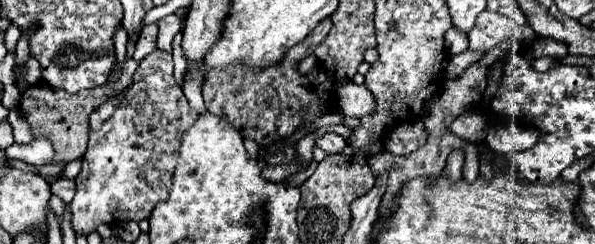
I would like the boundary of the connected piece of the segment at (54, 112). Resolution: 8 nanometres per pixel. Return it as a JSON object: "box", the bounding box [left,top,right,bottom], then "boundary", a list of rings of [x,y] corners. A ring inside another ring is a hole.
{"box":[18,59,138,165],"boundary":[[[126,59],[124,63],[118,63],[114,61],[112,65],[112,73],[118,73],[116,81],[108,81],[96,89],[88,89],[88,91],[78,91],[78,93],[68,93],[68,91],[60,91],[60,89],[54,89],[50,87],[46,81],[38,81],[36,85],[28,85],[22,93],[20,93],[20,101],[18,101],[18,111],[20,115],[30,123],[30,131],[32,131],[32,137],[38,139],[38,137],[44,137],[52,143],[54,147],[54,165],[58,163],[70,163],[74,159],[80,159],[86,151],[86,143],[88,143],[88,115],[98,107],[102,105],[106,99],[114,97],[116,93],[122,93],[134,71],[138,67],[138,61],[134,59]]]}

